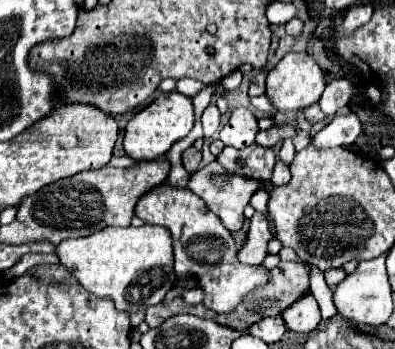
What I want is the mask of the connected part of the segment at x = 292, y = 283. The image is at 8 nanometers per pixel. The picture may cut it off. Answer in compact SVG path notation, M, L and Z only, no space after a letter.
M281 261L275 269L269 271L269 283L263 287L257 287L255 291L249 291L231 313L215 313L215 311L205 309L203 313L197 313L197 315L213 319L221 325L233 327L235 331L247 331L249 325L261 321L265 317L281 315L287 307L291 307L295 301L299 301L303 295L307 295L309 293L309 275L311 275L311 269L303 261Z

